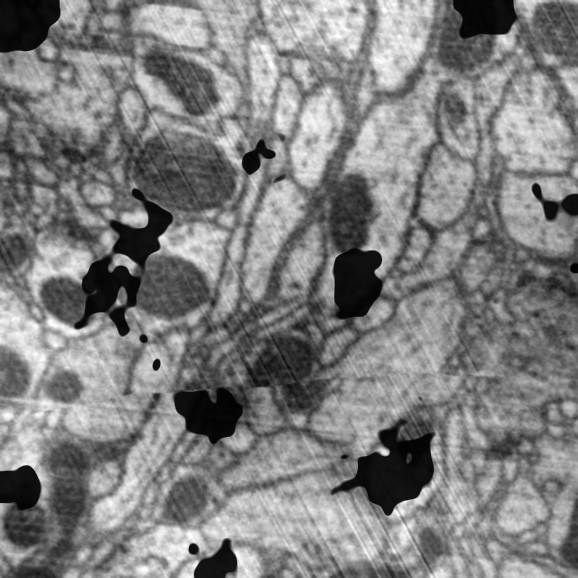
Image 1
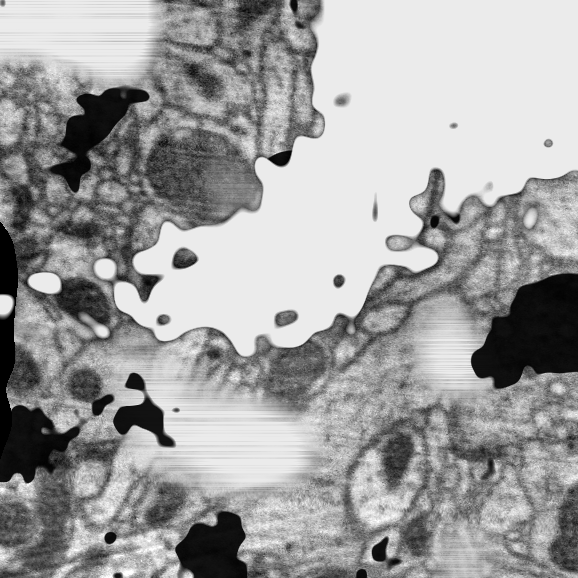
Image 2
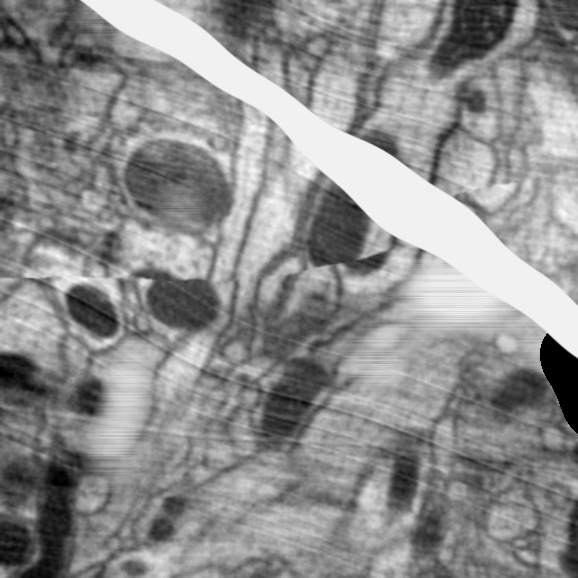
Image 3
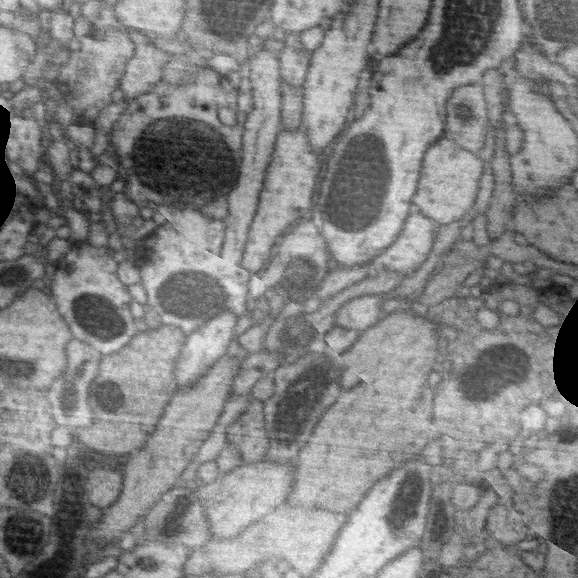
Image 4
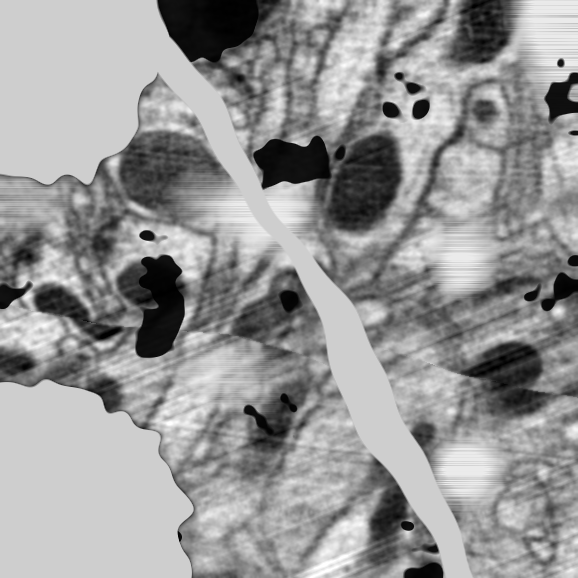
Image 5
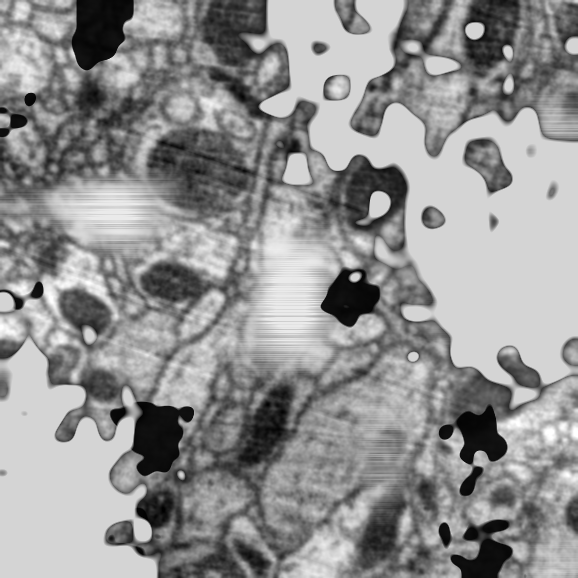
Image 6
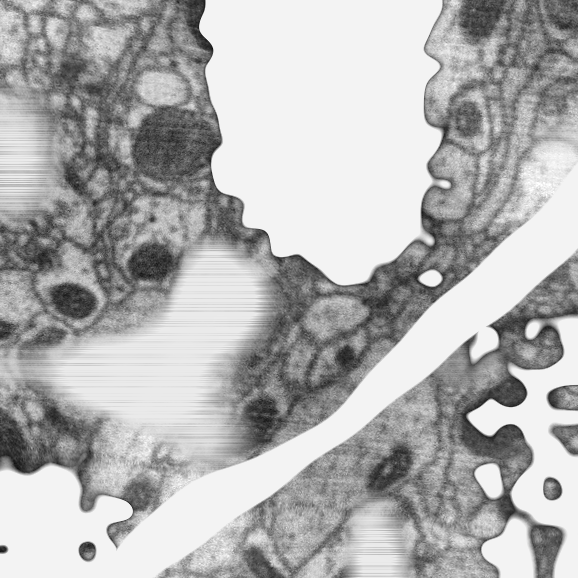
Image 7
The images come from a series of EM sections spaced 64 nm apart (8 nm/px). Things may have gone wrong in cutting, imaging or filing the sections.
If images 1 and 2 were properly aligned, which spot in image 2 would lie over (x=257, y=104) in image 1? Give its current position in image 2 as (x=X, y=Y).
(x=272, y=103)

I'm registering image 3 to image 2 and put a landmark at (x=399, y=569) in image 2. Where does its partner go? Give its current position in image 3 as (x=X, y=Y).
(x=409, y=575)

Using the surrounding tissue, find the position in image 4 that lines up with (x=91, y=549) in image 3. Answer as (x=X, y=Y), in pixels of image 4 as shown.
(x=105, y=542)

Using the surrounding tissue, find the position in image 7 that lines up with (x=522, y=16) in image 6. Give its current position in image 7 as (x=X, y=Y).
(x=508, y=1)

